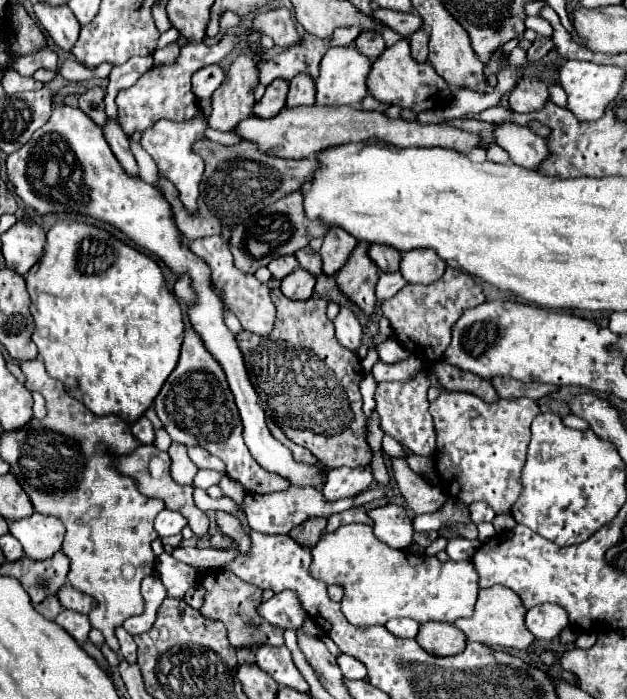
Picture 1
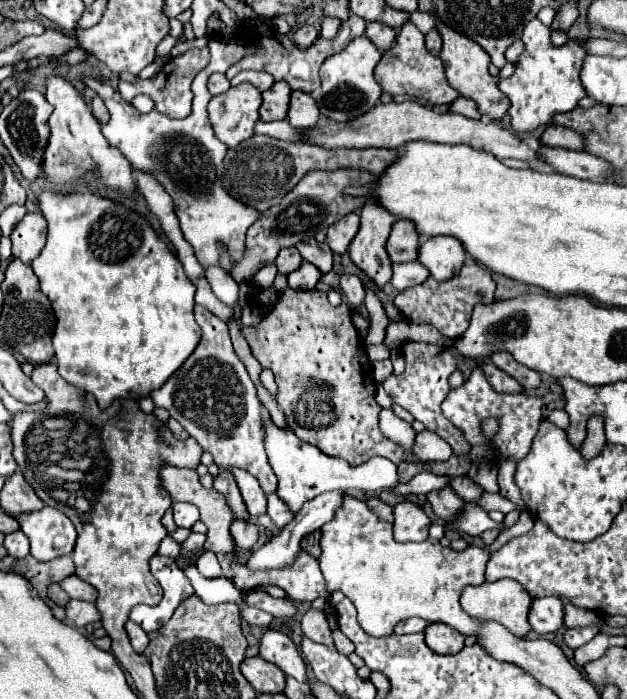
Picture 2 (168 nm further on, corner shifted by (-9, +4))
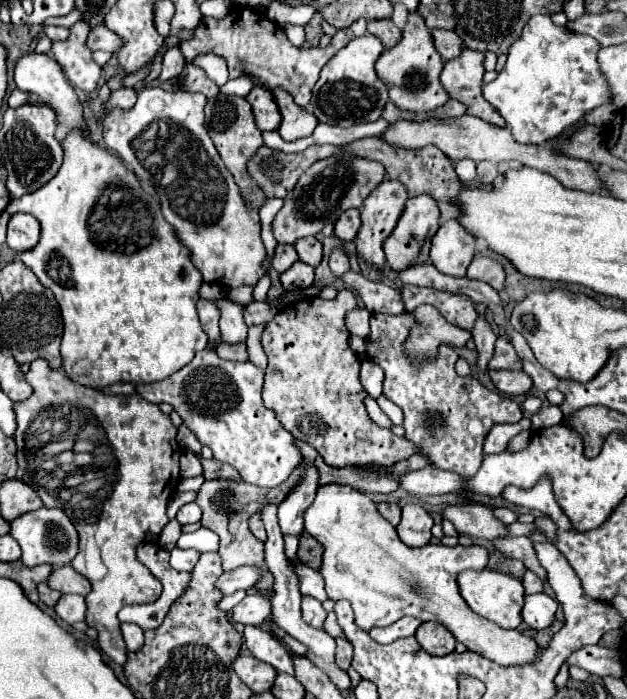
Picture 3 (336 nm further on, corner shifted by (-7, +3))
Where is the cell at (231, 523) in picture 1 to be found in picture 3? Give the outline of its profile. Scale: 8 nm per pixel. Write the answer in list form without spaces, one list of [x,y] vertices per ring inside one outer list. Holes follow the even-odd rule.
[[[199,456],[199,460],[203,464],[205,480],[215,480],[215,478],[221,478],[221,480],[241,480],[239,472],[233,466],[229,466],[229,464],[223,464],[223,462],[215,460],[215,458],[205,460],[203,456]]]

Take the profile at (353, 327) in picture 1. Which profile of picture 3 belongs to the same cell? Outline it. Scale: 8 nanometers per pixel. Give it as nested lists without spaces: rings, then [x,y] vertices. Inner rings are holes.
[[[333,250],[331,252],[331,256],[329,256],[329,268],[331,268],[331,272],[339,278],[343,272],[347,272],[349,270],[349,258],[345,256],[345,252],[343,250]]]

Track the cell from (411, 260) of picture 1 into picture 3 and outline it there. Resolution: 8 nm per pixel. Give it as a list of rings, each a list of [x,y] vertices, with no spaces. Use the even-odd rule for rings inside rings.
[[[447,220],[433,236],[431,264],[449,276],[465,276],[475,254],[475,236],[457,220]]]

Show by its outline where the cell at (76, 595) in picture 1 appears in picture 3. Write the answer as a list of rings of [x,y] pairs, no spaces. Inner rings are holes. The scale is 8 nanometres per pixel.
[[[69,564],[53,568],[51,576],[47,578],[47,584],[49,584],[49,588],[59,590],[63,594],[81,594],[81,596],[87,596],[91,592],[89,580],[85,576],[81,576],[79,572],[75,572]]]

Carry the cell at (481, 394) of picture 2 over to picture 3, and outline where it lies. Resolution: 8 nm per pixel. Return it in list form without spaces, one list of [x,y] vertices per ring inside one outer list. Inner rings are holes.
[[[479,314],[471,334],[473,334],[473,342],[477,346],[477,366],[479,366],[479,370],[487,370],[487,362],[493,356],[493,344],[497,340],[497,334],[493,332],[485,314]]]

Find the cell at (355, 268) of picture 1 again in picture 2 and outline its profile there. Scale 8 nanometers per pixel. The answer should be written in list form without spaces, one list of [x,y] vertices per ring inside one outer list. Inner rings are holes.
[[[365,203],[361,209],[361,227],[349,247],[351,261],[375,283],[377,289],[383,289],[391,279],[391,261],[385,251],[385,243],[395,219],[383,211],[383,207],[375,207]]]

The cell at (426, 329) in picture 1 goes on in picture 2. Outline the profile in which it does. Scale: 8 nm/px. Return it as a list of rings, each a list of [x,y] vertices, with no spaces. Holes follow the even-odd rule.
[[[469,261],[461,267],[459,275],[455,275],[453,279],[439,283],[439,281],[427,277],[417,287],[411,287],[411,289],[397,293],[393,303],[397,305],[397,309],[401,311],[401,315],[407,321],[413,321],[417,325],[421,325],[421,323],[433,325],[435,329],[439,329],[439,333],[443,337],[457,339],[467,331],[473,307],[477,303],[491,303],[493,293],[495,293],[495,281],[491,279],[491,273],[487,269],[483,269],[481,265]]]

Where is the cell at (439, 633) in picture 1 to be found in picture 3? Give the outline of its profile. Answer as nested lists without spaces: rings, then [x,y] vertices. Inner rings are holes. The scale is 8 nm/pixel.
[[[423,622],[423,624],[417,628],[415,638],[417,638],[419,646],[421,646],[425,652],[433,654],[433,656],[449,654],[449,652],[455,650],[455,644],[457,644],[455,638],[453,638],[453,634],[451,634],[445,626],[441,626],[441,624],[437,624],[437,622]]]

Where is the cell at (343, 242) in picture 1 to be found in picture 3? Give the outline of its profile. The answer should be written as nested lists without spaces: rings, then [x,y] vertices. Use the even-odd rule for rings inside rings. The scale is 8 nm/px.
[[[351,208],[351,210],[343,212],[343,214],[339,216],[339,220],[335,222],[335,236],[337,236],[339,240],[351,242],[351,240],[355,240],[359,228],[361,228],[359,210],[357,210],[357,208]]]

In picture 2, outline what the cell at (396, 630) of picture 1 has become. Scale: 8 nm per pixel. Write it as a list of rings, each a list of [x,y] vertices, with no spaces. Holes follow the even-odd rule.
[[[411,617],[411,619],[405,619],[403,623],[397,623],[395,625],[395,633],[397,635],[409,635],[409,633],[421,633],[421,631],[425,631],[425,627],[427,627],[429,623],[427,621],[423,621],[421,617]]]

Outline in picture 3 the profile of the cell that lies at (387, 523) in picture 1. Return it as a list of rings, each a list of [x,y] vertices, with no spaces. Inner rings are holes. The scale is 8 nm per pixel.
[[[409,502],[403,506],[403,516],[397,526],[397,534],[403,544],[411,548],[427,546],[431,540],[431,528],[433,528],[433,518],[421,504]]]

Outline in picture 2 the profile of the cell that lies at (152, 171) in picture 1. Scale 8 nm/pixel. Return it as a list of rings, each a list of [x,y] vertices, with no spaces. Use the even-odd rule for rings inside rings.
[[[207,267],[207,281],[213,289],[213,293],[231,309],[237,309],[239,305],[239,285],[237,281],[227,275],[221,267]]]

